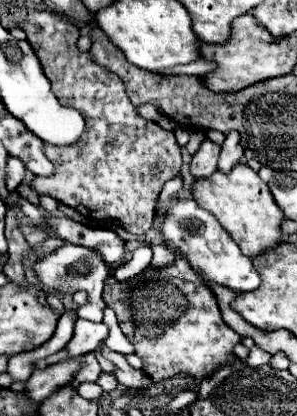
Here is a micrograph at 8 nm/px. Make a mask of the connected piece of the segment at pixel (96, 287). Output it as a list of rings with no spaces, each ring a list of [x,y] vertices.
[[[66,243],[64,247],[56,249],[54,253],[48,253],[44,255],[42,259],[38,259],[32,269],[36,271],[36,277],[50,289],[54,291],[60,291],[60,293],[74,293],[78,289],[84,289],[88,295],[90,306],[84,306],[84,310],[77,310],[78,318],[86,319],[89,321],[96,321],[100,323],[102,317],[104,317],[104,307],[106,303],[102,301],[102,287],[104,287],[104,281],[106,277],[110,275],[110,269],[108,265],[104,263],[104,259],[96,253],[96,251],[90,251],[86,247],[80,247],[80,245],[72,245],[72,243]]]

